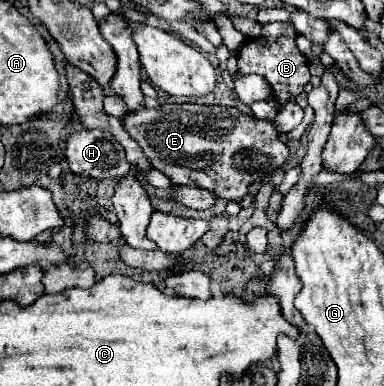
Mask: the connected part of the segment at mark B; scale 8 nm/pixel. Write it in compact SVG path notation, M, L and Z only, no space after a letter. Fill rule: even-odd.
M267 23L263 27L261 39L247 39L243 49L237 55L239 73L241 75L249 75L249 73L261 75L271 85L273 97L279 103L279 107L283 107L289 99L295 99L311 79L309 61L297 49L295 37L297 37L297 33L291 23Z

